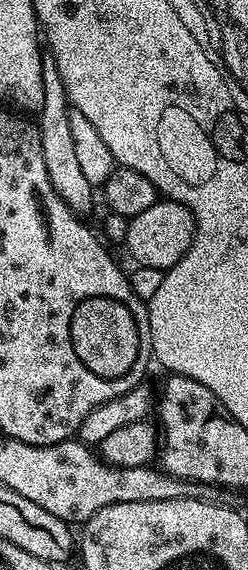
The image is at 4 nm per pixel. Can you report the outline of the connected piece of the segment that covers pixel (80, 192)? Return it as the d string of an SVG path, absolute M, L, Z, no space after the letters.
M49 53L43 56L41 78L44 86L44 104L37 112L37 126L41 137L41 157L45 157L45 169L49 173L49 181L61 197L61 201L65 201L65 205L69 205L71 211L84 213L83 211L87 211L91 207L93 185L84 177L77 162L73 132L69 129L69 113L72 108L67 102L65 84L61 81L61 71L57 69L55 59Z

